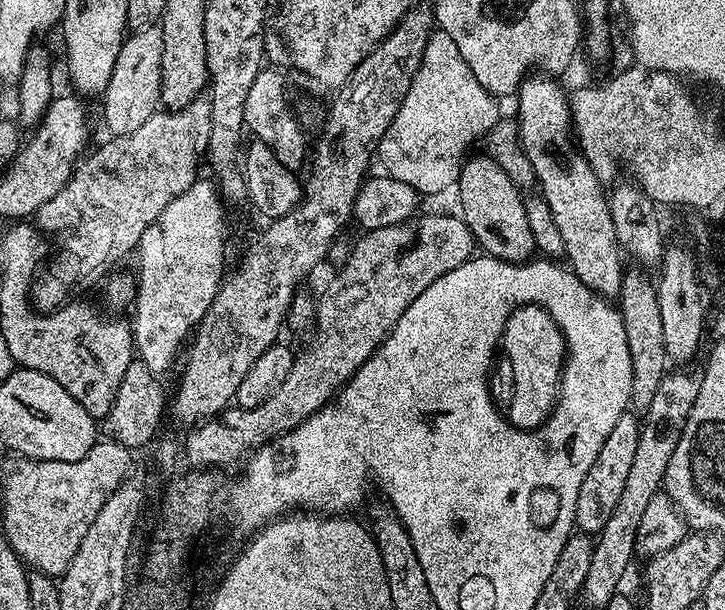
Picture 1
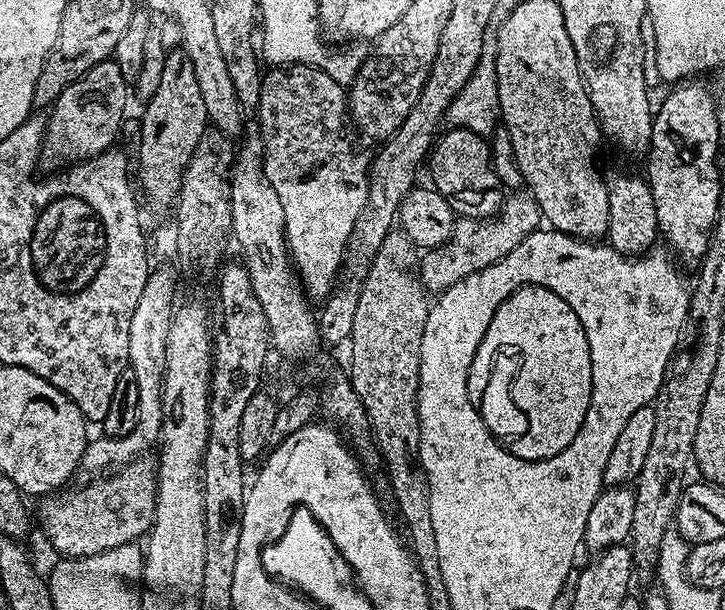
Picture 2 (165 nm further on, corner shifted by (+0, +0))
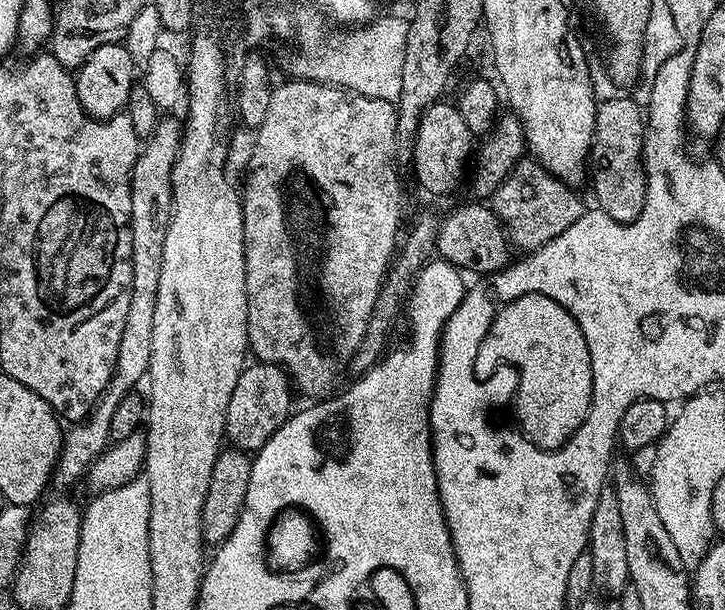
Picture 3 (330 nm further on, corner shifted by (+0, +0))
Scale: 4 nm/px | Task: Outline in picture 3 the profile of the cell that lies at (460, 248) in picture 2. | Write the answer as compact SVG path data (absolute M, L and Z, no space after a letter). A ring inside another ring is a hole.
M524 158L491 195L490 207L515 247L517 244L523 250L535 250L546 246L550 238L558 238L562 230L574 226L586 211L586 204L580 201L576 192L579 191L573 185L563 184L535 160Z

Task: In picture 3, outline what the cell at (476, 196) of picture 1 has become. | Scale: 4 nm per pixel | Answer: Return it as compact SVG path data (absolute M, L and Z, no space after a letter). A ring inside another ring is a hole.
M437 102L431 104L422 114L416 131L416 140L412 144L411 171L416 171L416 180L432 196L444 196L452 192L460 183L465 183L464 167L468 164L468 155L473 155L474 137L470 126L466 126L462 114L455 103Z

